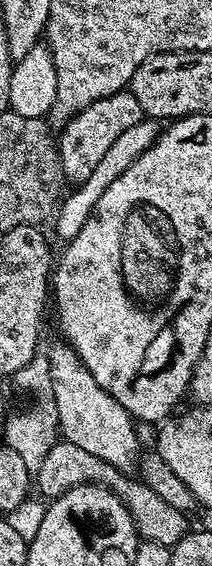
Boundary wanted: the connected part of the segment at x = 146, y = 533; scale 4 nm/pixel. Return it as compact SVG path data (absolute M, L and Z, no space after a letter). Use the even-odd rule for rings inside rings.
M63 440L56 441L54 448L46 452L46 460L42 460L42 464L34 472L36 486L45 494L45 499L62 496L75 486L105 486L118 496L118 500L122 500L122 504L126 504L136 525L136 533L143 541L170 548L175 542L182 540L182 536L190 529L189 515L171 504L166 504L166 500L162 500L162 496L158 496L158 492L154 492L154 488L147 486L139 477L128 477L132 476L106 464L106 460L98 460L98 456Z

